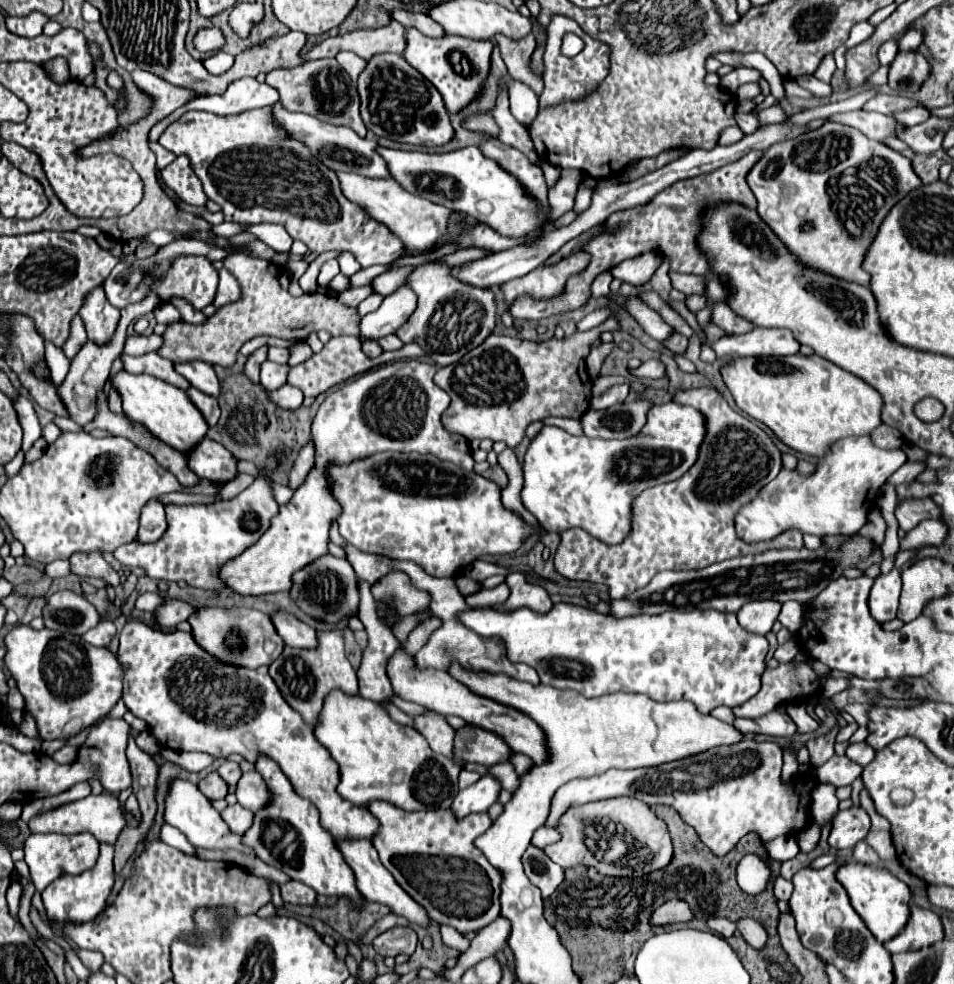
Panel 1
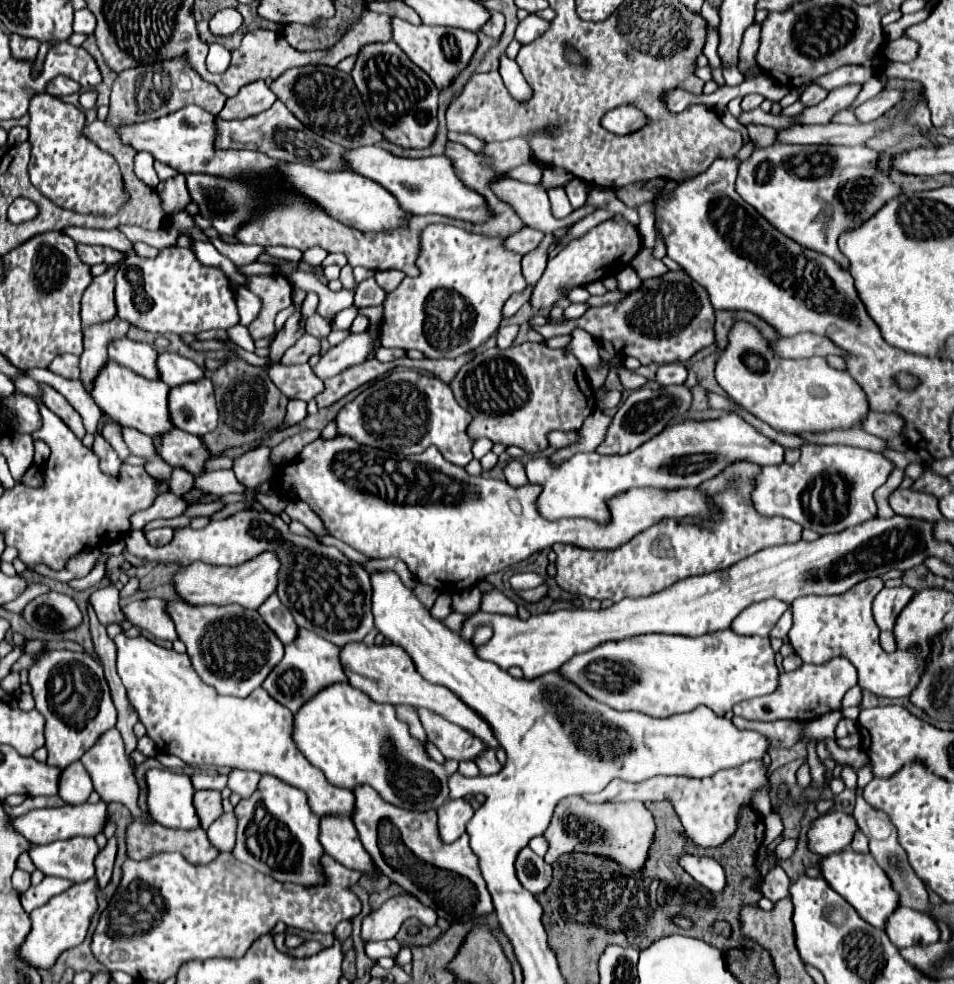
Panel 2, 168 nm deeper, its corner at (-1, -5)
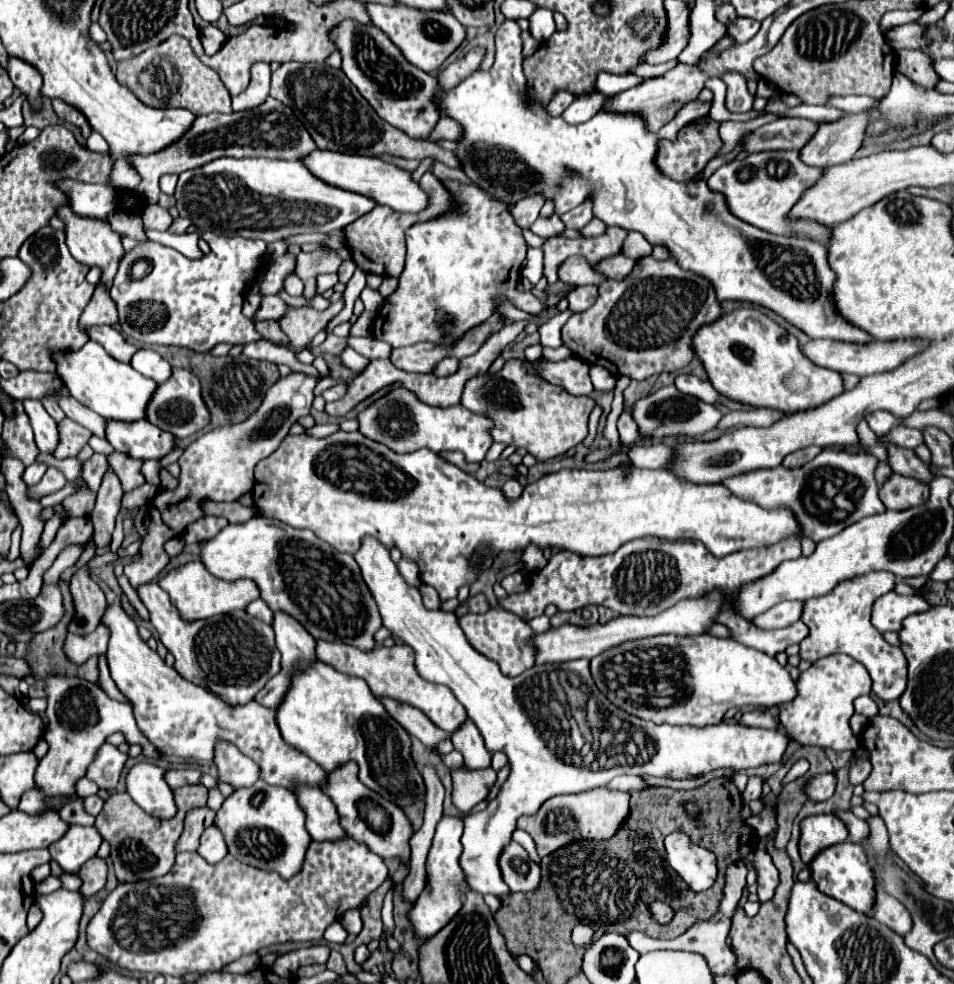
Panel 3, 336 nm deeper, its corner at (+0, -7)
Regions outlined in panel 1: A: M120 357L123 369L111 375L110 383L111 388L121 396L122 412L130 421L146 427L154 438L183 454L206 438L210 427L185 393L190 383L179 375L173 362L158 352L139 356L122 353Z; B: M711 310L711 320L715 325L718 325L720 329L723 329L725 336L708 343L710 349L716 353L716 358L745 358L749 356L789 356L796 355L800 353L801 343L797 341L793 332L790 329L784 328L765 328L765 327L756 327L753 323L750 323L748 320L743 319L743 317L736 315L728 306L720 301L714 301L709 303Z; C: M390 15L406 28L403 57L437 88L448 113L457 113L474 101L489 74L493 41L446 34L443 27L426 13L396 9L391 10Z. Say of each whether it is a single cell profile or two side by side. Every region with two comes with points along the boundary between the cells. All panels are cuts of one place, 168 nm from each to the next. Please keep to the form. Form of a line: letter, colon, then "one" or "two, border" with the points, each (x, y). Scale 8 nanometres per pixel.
A: two, border (123, 369), (133, 373), (151, 374), (170, 382), (184, 391)
B: two, border (755, 326), (751, 330), (742, 333), (726, 335)
C: two, border (406, 28), (413, 26), (429, 36), (440, 37), (445, 34)

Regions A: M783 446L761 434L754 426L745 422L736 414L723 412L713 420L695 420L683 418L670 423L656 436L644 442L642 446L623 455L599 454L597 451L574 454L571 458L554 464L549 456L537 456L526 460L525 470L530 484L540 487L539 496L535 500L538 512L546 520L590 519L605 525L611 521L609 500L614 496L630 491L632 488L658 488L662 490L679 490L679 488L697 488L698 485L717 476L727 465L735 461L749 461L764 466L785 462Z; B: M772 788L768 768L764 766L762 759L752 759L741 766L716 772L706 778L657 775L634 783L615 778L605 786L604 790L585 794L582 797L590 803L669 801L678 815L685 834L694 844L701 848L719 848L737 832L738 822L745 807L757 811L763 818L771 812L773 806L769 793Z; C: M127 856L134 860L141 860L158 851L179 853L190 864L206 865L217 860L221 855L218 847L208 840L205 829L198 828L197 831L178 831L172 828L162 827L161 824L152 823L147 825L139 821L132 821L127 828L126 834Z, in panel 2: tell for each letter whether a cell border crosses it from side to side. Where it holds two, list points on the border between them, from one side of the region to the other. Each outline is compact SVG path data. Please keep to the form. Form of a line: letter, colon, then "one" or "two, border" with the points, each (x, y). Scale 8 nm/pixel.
A: one
B: two, border (769, 792), (762, 787), (753, 794), (753, 807), (755, 809)
C: one

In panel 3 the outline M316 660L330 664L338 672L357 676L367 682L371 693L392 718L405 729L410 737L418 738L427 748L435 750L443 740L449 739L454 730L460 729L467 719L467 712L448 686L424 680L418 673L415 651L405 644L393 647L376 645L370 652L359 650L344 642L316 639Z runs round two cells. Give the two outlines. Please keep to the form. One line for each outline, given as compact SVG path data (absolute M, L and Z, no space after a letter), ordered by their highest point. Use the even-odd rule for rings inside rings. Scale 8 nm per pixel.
M316 639L314 656L316 656L316 660L330 664L338 672L365 680L375 697L394 698L397 702L415 706L438 729L448 734L453 734L454 730L460 729L468 717L464 706L458 702L448 686L428 682L422 678L416 668L415 651L408 645L395 644L390 648L376 645L376 648L367 652L344 642Z
M378 697L378 700L386 712L410 734L410 737L418 738L427 748L435 750L440 742L451 737L451 734L438 729L415 706L397 702L394 698Z

